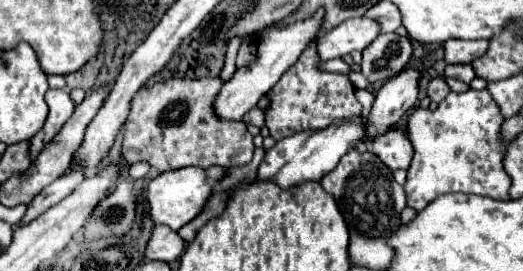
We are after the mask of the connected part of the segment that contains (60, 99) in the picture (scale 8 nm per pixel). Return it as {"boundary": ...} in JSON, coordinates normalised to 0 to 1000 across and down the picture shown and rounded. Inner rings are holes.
{"boundary":[[[92,332],[88,384],[96,399],[96,421],[84,472],[57,517],[57,546],[54,546],[57,590],[65,590],[80,561],[80,546],[107,502],[107,487],[115,487],[122,450],[141,413],[141,376],[126,332]]]}

